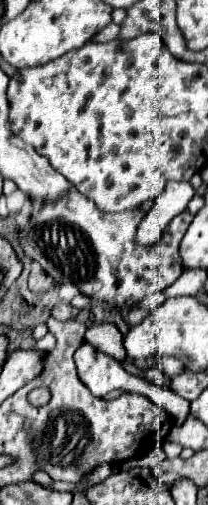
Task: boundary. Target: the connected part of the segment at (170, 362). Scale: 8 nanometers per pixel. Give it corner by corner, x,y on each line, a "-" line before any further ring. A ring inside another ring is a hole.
164,356
159,360
159,368
169,376
180,374
184,370
184,364
172,356

